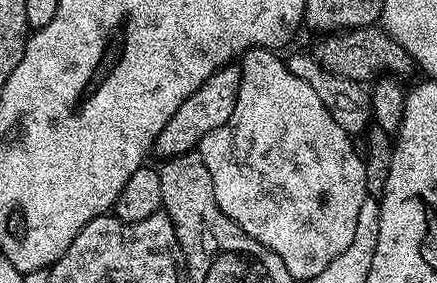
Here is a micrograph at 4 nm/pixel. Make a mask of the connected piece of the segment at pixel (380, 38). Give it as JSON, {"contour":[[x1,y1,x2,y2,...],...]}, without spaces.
{"contour":[[382,26,358,27,352,31,336,31,322,36,323,39,313,48,315,62,324,67,330,75,348,79,354,83,366,84,384,75,404,77,413,68,413,60,393,37,389,37]]}

